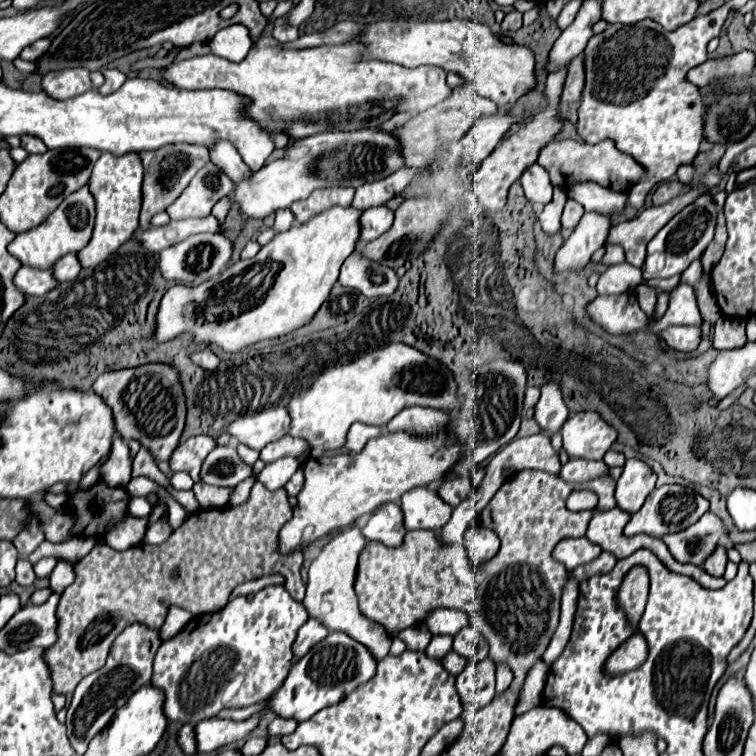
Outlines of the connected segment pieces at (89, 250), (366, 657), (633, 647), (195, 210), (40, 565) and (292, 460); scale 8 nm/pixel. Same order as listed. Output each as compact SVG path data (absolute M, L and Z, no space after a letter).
M102 153L96 161L88 183L90 193L96 199L95 225L90 243L78 253L82 269L100 265L104 259L108 259L108 255L118 251L138 229L138 215L142 207L142 177L144 169L138 153L128 153L120 157Z
M332 631L326 639L316 643L316 647L308 651L308 655L304 655L298 663L292 665L282 687L274 693L270 709L286 719L308 721L320 709L336 705L356 687L370 681L376 675L376 665L378 661L368 651L368 647L364 647L362 643L358 643L342 631Z
M634 633L632 637L628 637L604 663L602 671L608 673L610 677L616 677L620 673L626 673L626 671L634 671L640 667L640 663L646 661L646 655L648 655L648 645L646 645L646 639L642 639L644 635L640 633Z
M208 163L194 175L184 193L166 211L172 219L206 217L214 203L230 191L234 191L234 183L216 165Z
M46 557L46 559L40 559L36 565L34 565L34 573L36 577L50 577L54 565L56 565L56 557Z
M282 457L274 463L268 463L258 473L258 481L266 489L280 489L290 481L290 477L298 471L298 467L300 467L300 461L296 457Z

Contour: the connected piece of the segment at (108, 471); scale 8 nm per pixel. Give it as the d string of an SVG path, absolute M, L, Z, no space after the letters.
M114 435L112 453L110 453L110 459L102 465L100 477L104 477L106 483L112 483L112 487L126 487L132 479L130 447L120 435Z

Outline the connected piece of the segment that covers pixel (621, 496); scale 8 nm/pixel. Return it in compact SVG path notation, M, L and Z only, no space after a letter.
M638 457L626 461L624 471L616 483L616 503L628 513L636 513L648 493L656 487L656 473Z

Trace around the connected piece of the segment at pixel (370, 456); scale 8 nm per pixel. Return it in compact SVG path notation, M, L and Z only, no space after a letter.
M388 433L370 439L360 453L340 453L334 457L310 457L302 465L304 487L298 493L294 517L282 527L278 553L290 555L304 551L314 541L336 529L350 527L358 517L372 513L388 501L398 501L406 491L424 487L444 477L444 473L462 457L462 445L442 447L436 437L412 437L408 433Z

